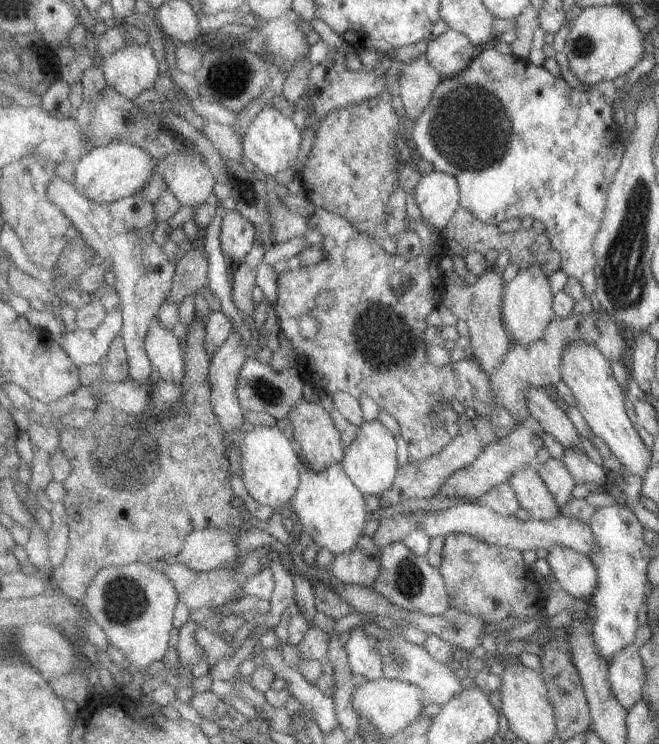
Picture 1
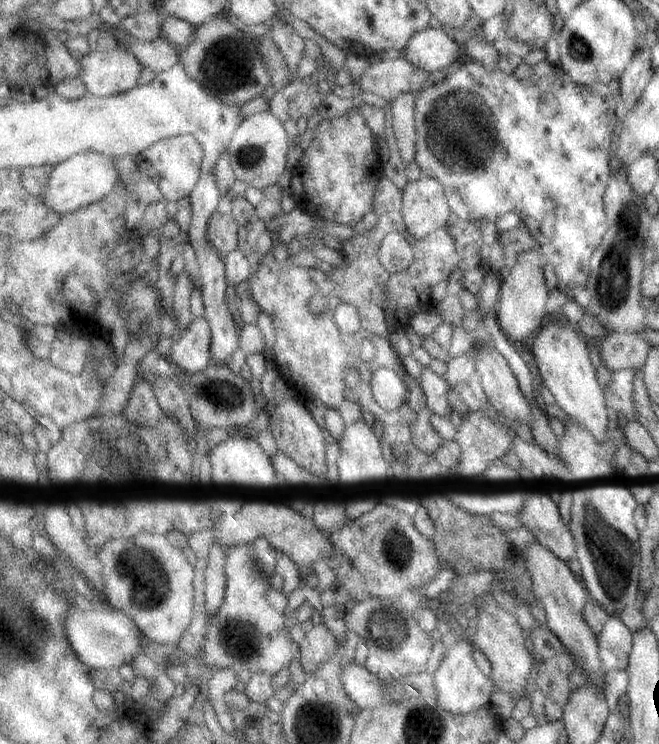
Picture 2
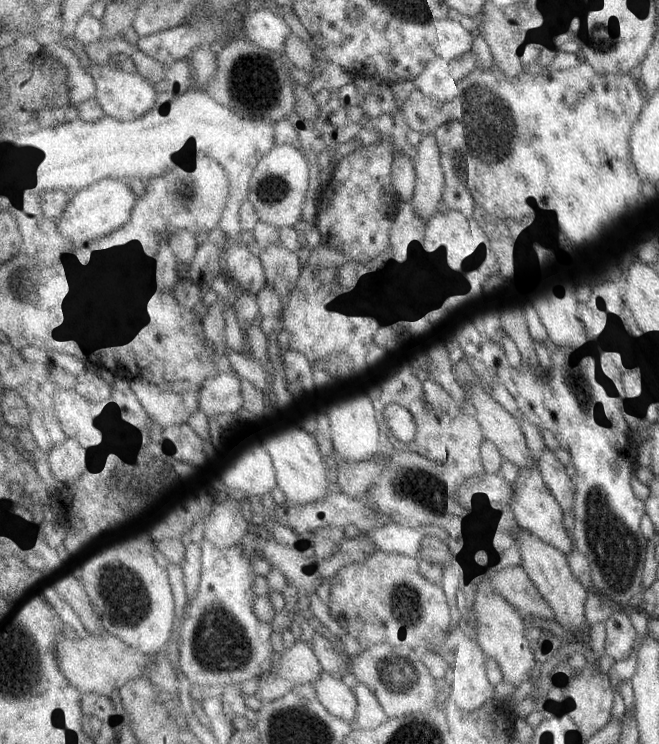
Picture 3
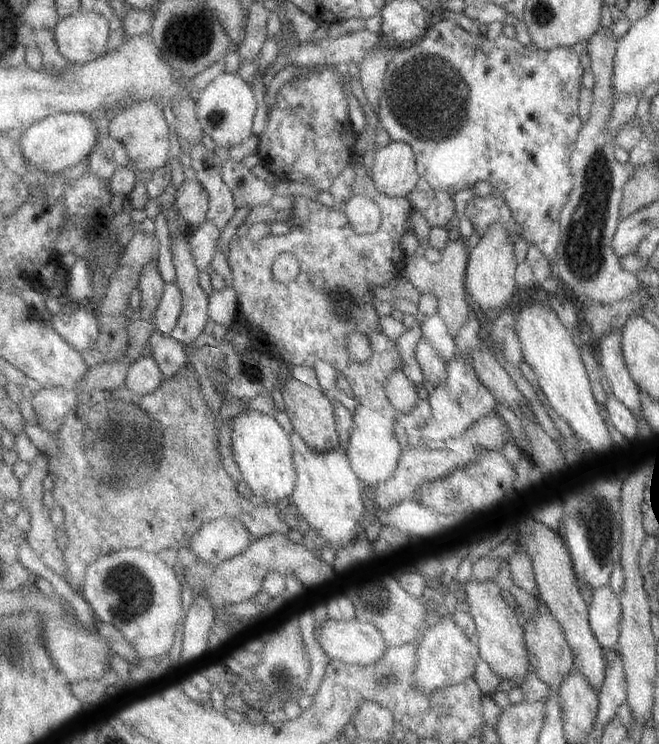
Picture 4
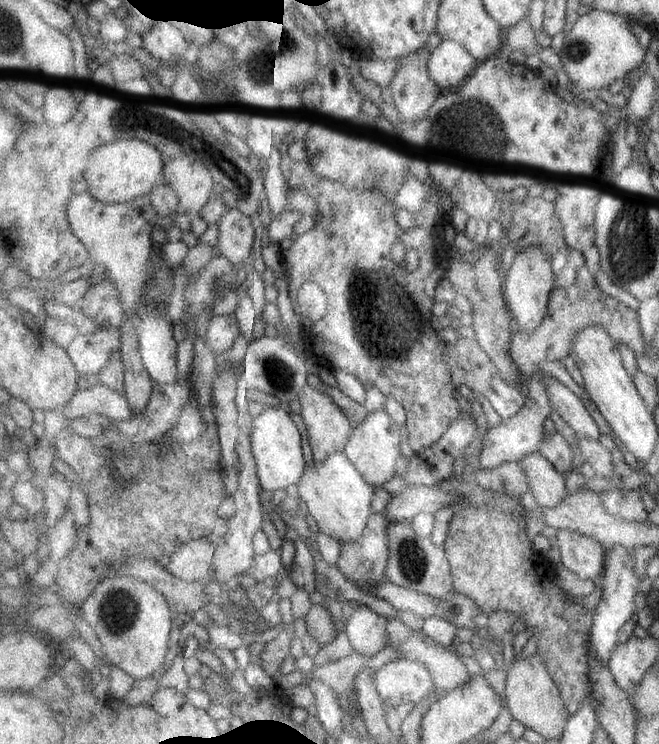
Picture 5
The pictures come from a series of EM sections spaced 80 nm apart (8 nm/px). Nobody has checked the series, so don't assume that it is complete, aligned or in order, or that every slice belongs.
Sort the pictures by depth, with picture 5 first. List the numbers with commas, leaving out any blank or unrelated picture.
5, 1, 4, 2, 3

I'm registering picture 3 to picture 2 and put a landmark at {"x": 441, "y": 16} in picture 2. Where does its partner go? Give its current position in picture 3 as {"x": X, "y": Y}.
{"x": 458, "y": 9}

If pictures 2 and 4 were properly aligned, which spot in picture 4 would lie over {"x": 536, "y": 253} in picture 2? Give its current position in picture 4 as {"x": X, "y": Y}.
{"x": 507, "y": 214}

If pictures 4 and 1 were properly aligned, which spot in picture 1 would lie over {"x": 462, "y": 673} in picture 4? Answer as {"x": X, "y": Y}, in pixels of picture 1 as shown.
{"x": 485, "y": 732}

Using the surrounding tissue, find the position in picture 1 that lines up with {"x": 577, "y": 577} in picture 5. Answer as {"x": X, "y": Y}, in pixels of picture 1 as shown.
{"x": 573, "y": 597}

